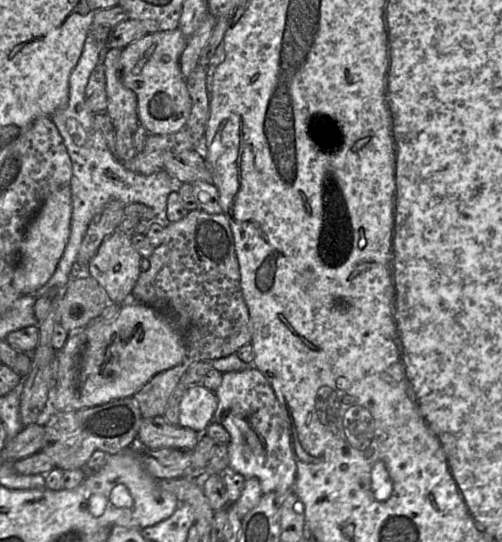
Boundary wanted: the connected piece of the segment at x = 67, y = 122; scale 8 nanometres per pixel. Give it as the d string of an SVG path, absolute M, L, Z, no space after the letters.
M88 32L84 48L77 65L72 70L69 77L69 100L65 108L56 111L50 118L56 125L68 154L72 161L72 177L70 181L72 194L72 215L70 236L65 247L64 253L55 269L50 280L35 292L35 297L40 298L47 295L50 291L56 292L56 297L60 298L64 293L67 284L72 279L72 269L79 254L79 249L83 237L92 222L93 218L100 213L103 208L112 200L120 200L125 205L139 203L151 207L156 213L156 223L163 223L166 220L167 199L170 193L178 192L183 184L176 178L171 177L164 170L153 173L151 175L141 175L126 169L122 163L109 150L106 140L101 130L95 125L95 115L86 105L85 89L88 84L89 77L99 63L99 51L93 36Z

